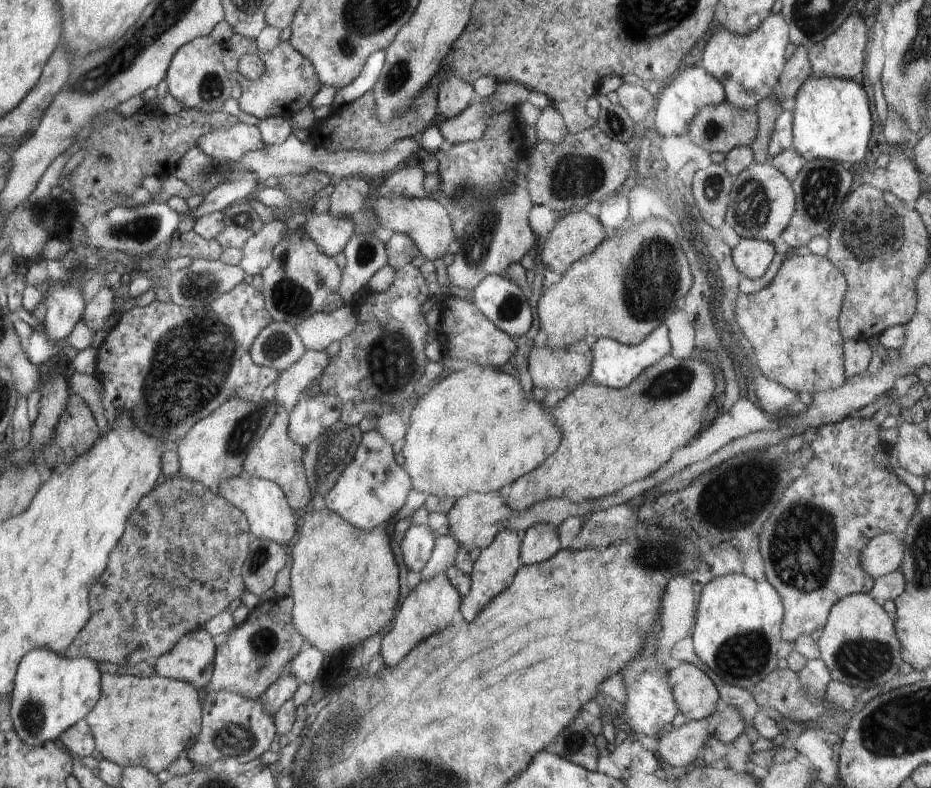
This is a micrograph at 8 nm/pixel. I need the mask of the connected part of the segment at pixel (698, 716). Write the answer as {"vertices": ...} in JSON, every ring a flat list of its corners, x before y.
{"vertices":[[688,662,672,663,667,684,673,691,677,710,690,721,708,719,718,702,718,690,700,668]]}

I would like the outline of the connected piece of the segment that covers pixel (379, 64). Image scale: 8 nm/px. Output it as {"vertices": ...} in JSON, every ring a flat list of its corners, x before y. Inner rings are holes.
{"vertices":[[387,49,373,52,361,74,348,87,340,89,335,102,331,105,332,110,335,111,351,102,357,101,366,92,372,90,381,76,382,70,385,68,386,59]]}

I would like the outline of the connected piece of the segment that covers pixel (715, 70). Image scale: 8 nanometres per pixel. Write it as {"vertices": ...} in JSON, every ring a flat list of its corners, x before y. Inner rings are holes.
{"vertices":[[771,12,756,31,746,36,731,33,723,26,718,26,720,31,708,40,699,64,724,85,728,95,726,102,739,109,756,110,761,100,772,96,786,62,784,52,788,46,789,27,786,23,781,14]]}

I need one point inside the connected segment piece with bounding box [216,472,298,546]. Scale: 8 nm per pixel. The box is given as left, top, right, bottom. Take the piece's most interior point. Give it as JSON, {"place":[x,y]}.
{"place":[270,518]}

